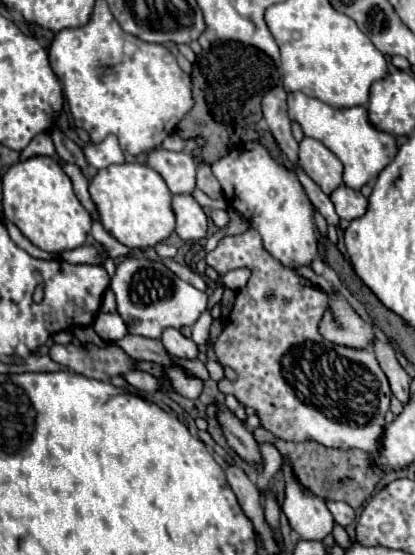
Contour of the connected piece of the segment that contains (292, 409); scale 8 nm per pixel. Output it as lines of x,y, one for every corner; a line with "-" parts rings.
248,228
240,236
224,236
218,246
206,254
206,262
216,268
216,272
236,268
248,268
252,272
248,284
238,290
230,322
214,344
220,364
230,366
238,374
236,382
220,382
220,392
232,394
242,406
254,408
260,424
282,440
314,440
326,448
358,448
376,456
382,448
392,392
372,348
354,350
332,344
320,336
318,322
328,308
326,292
272,258
264,250
260,234
254,228

